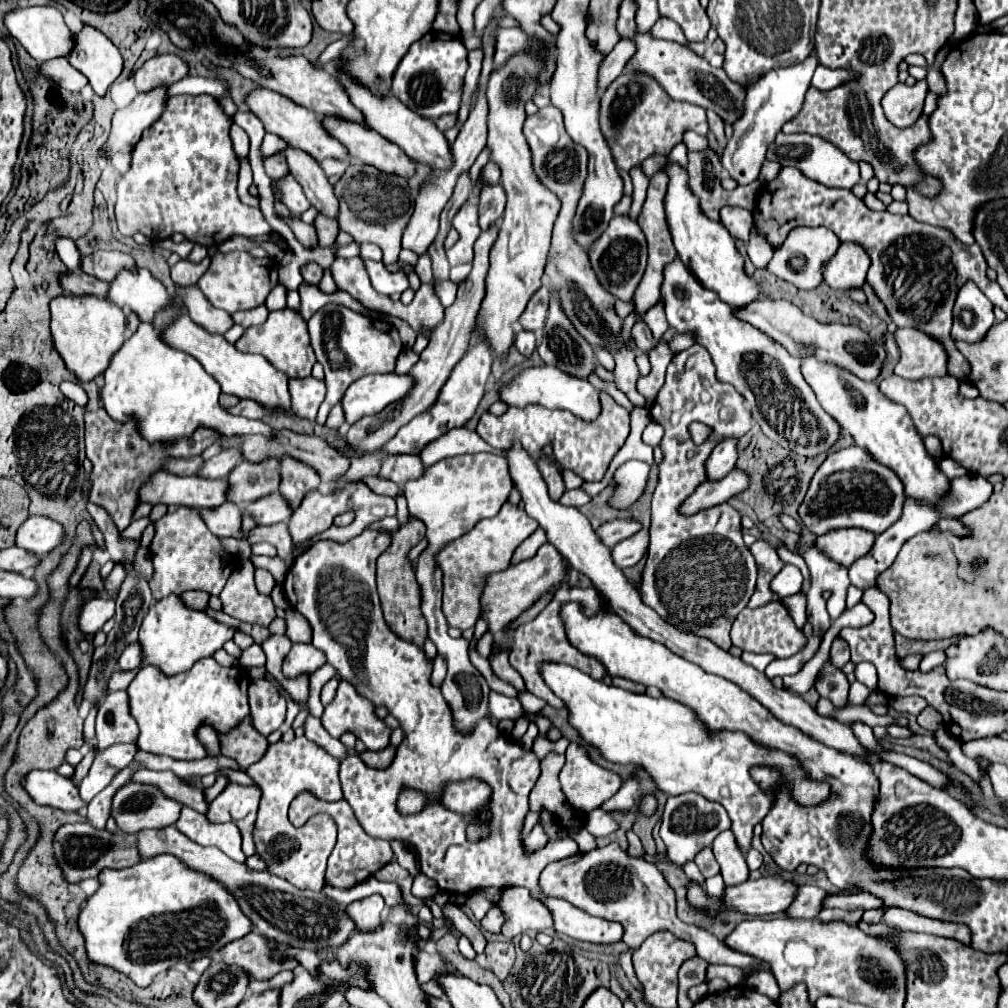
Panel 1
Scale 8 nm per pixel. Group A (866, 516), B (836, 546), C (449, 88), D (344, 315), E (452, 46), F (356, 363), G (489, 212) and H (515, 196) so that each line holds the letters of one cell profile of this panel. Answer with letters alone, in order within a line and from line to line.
A
B
C E
D F
G
H

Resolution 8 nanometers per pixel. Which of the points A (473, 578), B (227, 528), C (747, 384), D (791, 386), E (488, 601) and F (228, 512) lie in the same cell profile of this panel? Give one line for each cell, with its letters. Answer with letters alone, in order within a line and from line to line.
A
B F
C D
E

